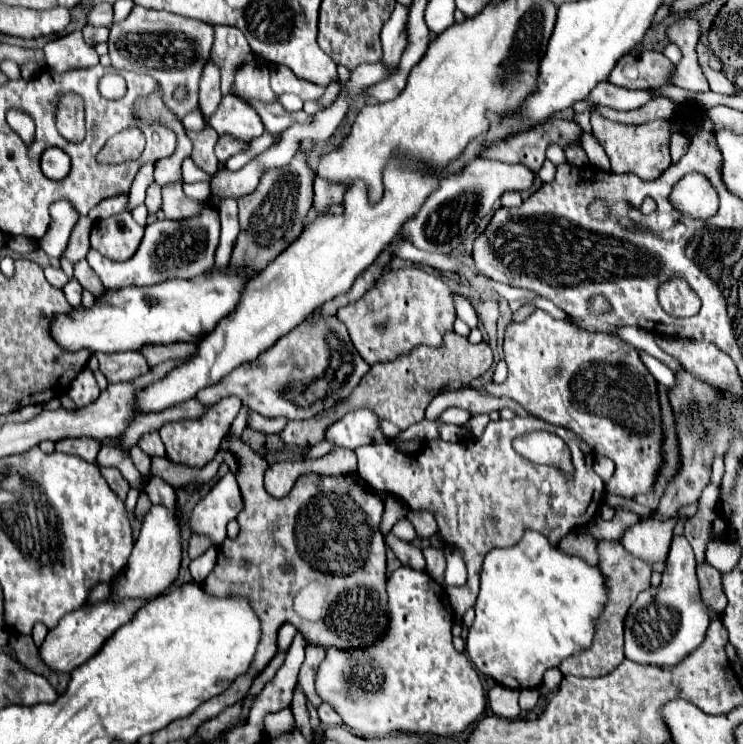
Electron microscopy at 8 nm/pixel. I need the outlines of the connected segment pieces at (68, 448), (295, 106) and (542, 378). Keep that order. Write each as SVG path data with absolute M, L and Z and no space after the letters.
M66 438L66 440L56 442L56 450L64 454L80 456L86 462L94 462L100 450L100 442L94 438Z
M283 94L278 98L278 100L282 102L282 106L284 106L284 108L288 108L288 110L292 110L292 112L302 110L302 100L298 96Z
M534 310L524 322L508 324L503 341L504 360L508 366L508 380L504 384L486 384L484 390L492 396L506 396L520 404L528 414L550 424L574 430L594 454L602 454L616 462L616 472L606 484L606 492L614 496L632 498L636 494L652 492L660 458L660 408L656 394L656 380L640 360L634 346L618 336L598 336L556 320L542 310Z

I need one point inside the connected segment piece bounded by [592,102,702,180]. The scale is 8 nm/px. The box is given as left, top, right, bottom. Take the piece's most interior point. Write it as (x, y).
(644, 150)

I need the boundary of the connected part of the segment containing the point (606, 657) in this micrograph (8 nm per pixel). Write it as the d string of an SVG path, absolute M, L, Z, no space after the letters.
M614 540L614 542L598 542L598 554L600 554L600 570L604 572L606 580L608 580L608 590L610 590L610 600L606 604L606 610L600 618L602 624L598 624L596 628L596 636L594 636L594 644L590 650L576 654L568 660L564 660L558 670L564 676L578 676L578 678L594 678L594 676L606 676L610 674L614 668L620 666L620 662L624 660L624 616L630 608L630 604L636 600L636 596L650 588L650 572L652 568L644 562L638 560L634 556L630 556L630 552L624 550L624 546Z

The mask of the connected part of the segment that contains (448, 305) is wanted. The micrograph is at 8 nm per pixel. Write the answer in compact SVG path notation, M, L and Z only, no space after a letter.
M408 266L390 270L370 292L358 302L340 308L336 316L346 324L360 356L372 366L376 362L390 362L420 344L442 346L444 334L452 330L456 320L454 292L442 278Z

